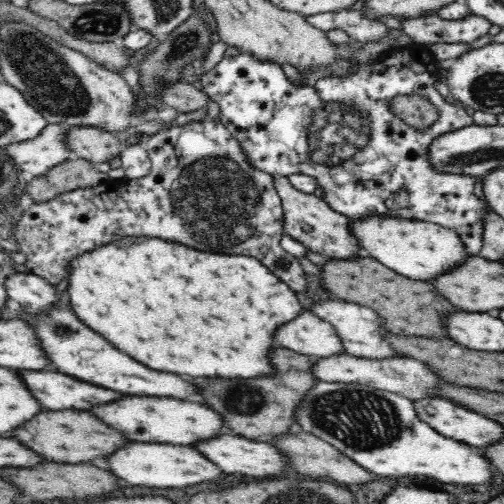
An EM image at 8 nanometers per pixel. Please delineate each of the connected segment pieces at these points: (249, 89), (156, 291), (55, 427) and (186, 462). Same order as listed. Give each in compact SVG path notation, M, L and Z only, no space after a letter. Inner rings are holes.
M413 42L402 50L388 49L373 63L360 64L358 72L349 71L344 78L329 76L319 79L314 85L297 86L289 81L282 67L258 63L249 54L228 46L222 60L203 74L200 81L202 91L219 105L220 122L240 139L256 167L272 175L287 177L289 174L304 173L318 177L318 186L324 187L323 200L336 212L352 220L377 216L436 223L454 230L468 244L468 248L478 254L484 246L485 217L491 213L491 206L484 196L474 192L474 175L442 172L430 159L430 146L438 136L475 125L467 108L449 104L438 92L435 61L424 44ZM414 94L426 96L440 111L437 124L428 131L414 131L390 112L390 99Z
M140 236L82 254L66 272L69 306L84 324L144 366L192 378L274 378L278 374L270 360L274 332L304 311L296 292L256 257L208 254Z
M44 412L44 416L36 416L24 432L14 432L18 440L28 440L36 452L44 452L44 456L66 462L66 464L78 464L78 462L92 462L96 458L110 458L116 454L116 450L132 444L132 440L118 428L106 424L92 412Z
M132 444L132 448L124 448L120 456L112 456L110 460L112 472L124 478L130 484L144 486L162 486L162 488L184 488L196 486L202 482L218 482L228 478L226 472L220 470L218 464L208 460L194 446L174 446L174 444Z

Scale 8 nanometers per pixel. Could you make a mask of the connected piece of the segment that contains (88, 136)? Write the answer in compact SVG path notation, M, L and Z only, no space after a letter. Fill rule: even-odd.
M72 125L69 130L68 141L76 155L92 164L110 162L112 158L121 156L122 140L116 138L112 132L98 130L95 127L78 127Z

